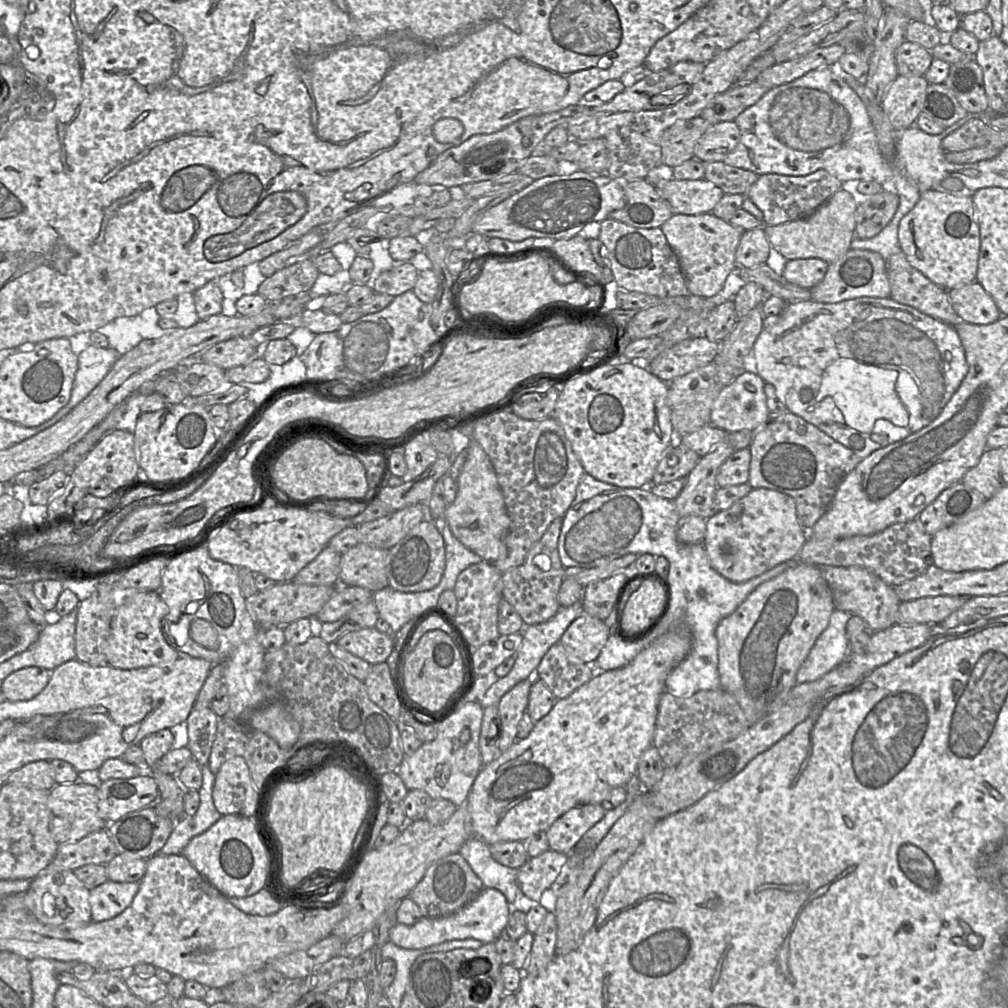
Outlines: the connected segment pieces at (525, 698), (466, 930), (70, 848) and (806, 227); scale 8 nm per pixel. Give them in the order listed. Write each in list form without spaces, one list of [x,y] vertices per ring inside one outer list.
[[[525,679],[509,690],[498,703],[501,732],[498,740],[499,752],[506,751],[517,739],[519,722],[527,711],[532,679]]]
[[[483,888],[467,905],[451,915],[439,918],[422,917],[410,926],[397,923],[389,931],[389,941],[403,949],[424,949],[451,940],[469,938],[487,944],[503,935],[511,911],[512,906],[500,891]]]
[[[106,830],[91,833],[75,843],[60,844],[44,871],[73,871],[88,864],[106,865],[118,855]]]
[[[843,183],[843,188],[833,194],[811,216],[781,225],[764,226],[770,245],[788,260],[819,258],[828,264],[835,262],[851,249],[851,242],[855,238],[856,210],[860,198],[853,189],[854,184]]]

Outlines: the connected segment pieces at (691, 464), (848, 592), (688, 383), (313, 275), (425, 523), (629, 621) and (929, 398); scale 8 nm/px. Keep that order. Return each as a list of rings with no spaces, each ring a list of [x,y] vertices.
[[[677,439],[677,443],[663,455],[659,462],[651,485],[686,478],[695,468],[700,458],[695,451],[682,445],[680,439]]]
[[[820,567],[831,588],[835,609],[860,616],[869,632],[885,630],[897,624],[897,612],[901,601],[894,587],[885,583],[870,571],[857,567]]]
[[[712,361],[708,365],[677,377],[671,382],[666,382],[669,384],[668,406],[671,410],[671,421],[676,438],[682,438],[705,425],[710,425],[711,411],[715,399],[725,386],[744,371],[744,369]]]
[[[312,259],[294,260],[270,277],[266,277],[257,293],[268,302],[278,302],[310,290],[319,273]]]
[[[428,517],[415,525],[405,537],[386,551],[385,569],[388,586],[402,592],[431,590],[440,582],[445,565],[445,544],[440,533],[440,521]]]
[[[646,580],[631,594],[622,615],[622,630],[626,639],[633,640],[647,631],[658,619],[664,601],[664,590],[655,580]]]
[[[858,297],[838,303],[820,303],[812,300],[787,303],[782,312],[774,319],[765,319],[764,328],[752,348],[749,366],[765,383],[774,386],[776,395],[788,411],[816,426],[835,441],[850,449],[861,460],[875,450],[901,441],[929,425],[946,406],[969,369],[964,348],[953,326],[923,314],[911,306],[900,304],[890,297]]]

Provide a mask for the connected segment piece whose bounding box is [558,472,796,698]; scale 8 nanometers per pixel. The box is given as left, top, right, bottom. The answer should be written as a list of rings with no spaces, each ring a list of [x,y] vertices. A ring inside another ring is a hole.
[[[585,472],[580,478],[575,498],[563,516],[558,551],[565,568],[594,568],[628,553],[648,553],[667,558],[670,569],[666,583],[670,588],[671,603],[666,616],[651,635],[636,643],[624,642],[615,633],[611,634],[593,667],[597,672],[624,667],[656,637],[678,625],[686,625],[692,634],[692,648],[688,656],[668,674],[665,691],[679,698],[689,698],[698,691],[721,688],[716,637],[719,622],[734,612],[760,584],[778,576],[796,560],[783,562],[746,582],[734,583],[712,567],[703,543],[678,541],[680,525],[681,517],[674,500],[655,495],[649,487],[622,488],[599,481]]]

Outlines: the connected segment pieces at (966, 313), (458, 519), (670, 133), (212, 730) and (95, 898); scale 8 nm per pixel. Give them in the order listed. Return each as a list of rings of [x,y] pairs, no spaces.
[[[976,281],[949,290],[948,295],[954,311],[967,323],[987,325],[1002,316],[993,298]]]
[[[473,439],[468,447],[468,457],[458,476],[456,498],[448,504],[443,519],[453,535],[483,560],[494,563],[507,557],[505,537],[510,526],[510,518],[494,466],[486,452]]]
[[[701,116],[676,121],[661,136],[661,164],[674,168],[694,158],[698,141],[710,126],[711,123]]]
[[[210,707],[192,708],[187,718],[187,747],[200,766],[208,765],[218,725],[219,717]]]
[[[107,880],[89,890],[91,919],[101,922],[121,914],[132,902],[139,882],[114,882]]]

